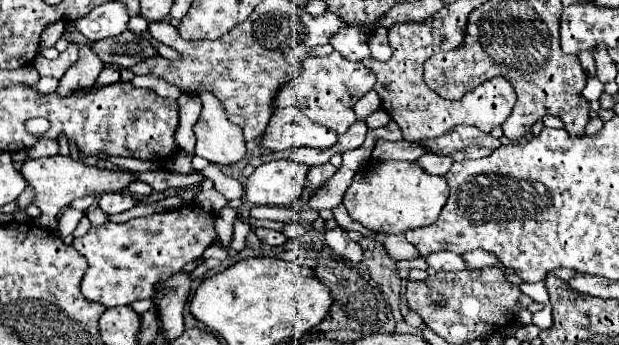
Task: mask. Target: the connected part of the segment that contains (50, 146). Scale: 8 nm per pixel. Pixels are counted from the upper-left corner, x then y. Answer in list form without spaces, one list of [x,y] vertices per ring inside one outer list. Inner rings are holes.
[[[38,139],[38,143],[28,149],[28,157],[30,159],[38,159],[38,157],[52,157],[52,155],[58,155],[58,141],[52,141],[52,139]]]

